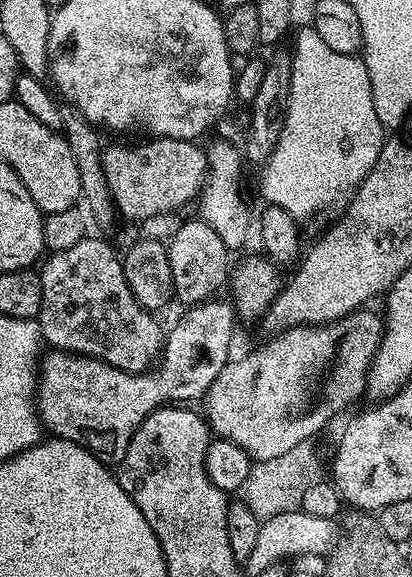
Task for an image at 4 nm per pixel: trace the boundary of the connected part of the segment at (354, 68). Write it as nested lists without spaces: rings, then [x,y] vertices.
[[[306,25],[296,35],[293,36],[292,89],[288,113],[274,151],[261,164],[262,180],[258,187],[269,206],[284,209],[293,219],[305,221],[320,207],[332,202],[346,186],[357,188],[372,165],[376,165],[376,157],[384,142],[384,128],[380,117],[376,117],[376,105],[372,101],[372,81],[368,77],[365,58],[336,53],[336,49],[331,49],[320,38],[320,33],[316,33],[313,26]]]

